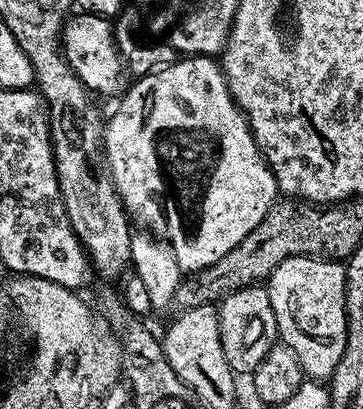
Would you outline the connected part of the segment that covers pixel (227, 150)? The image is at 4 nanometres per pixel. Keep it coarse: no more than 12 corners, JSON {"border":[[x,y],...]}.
{"border":[[219,61],[137,77],[102,130],[135,225],[201,270],[276,177]]}

